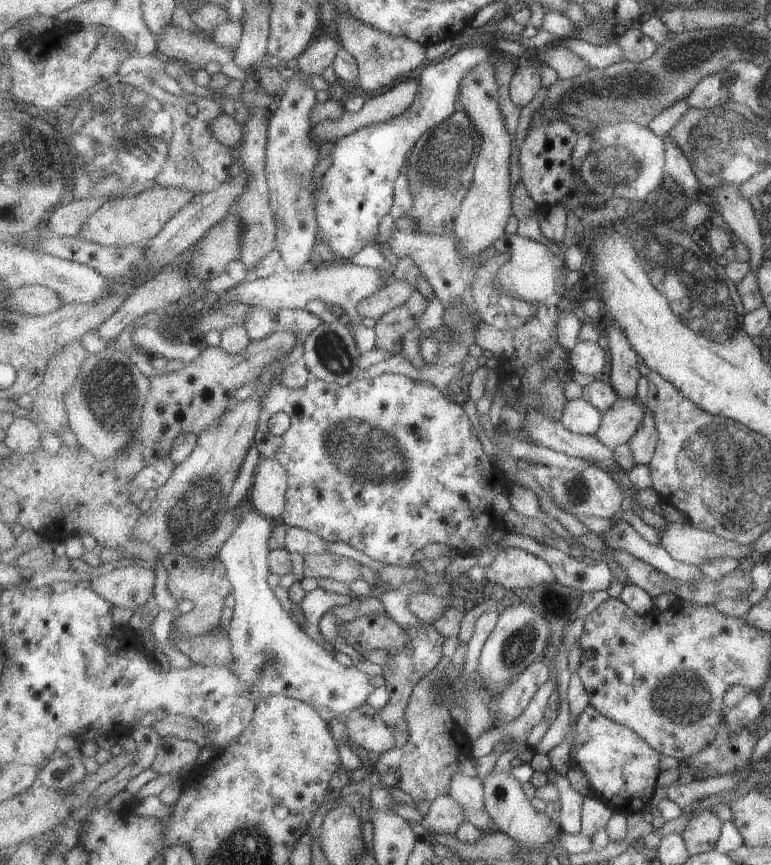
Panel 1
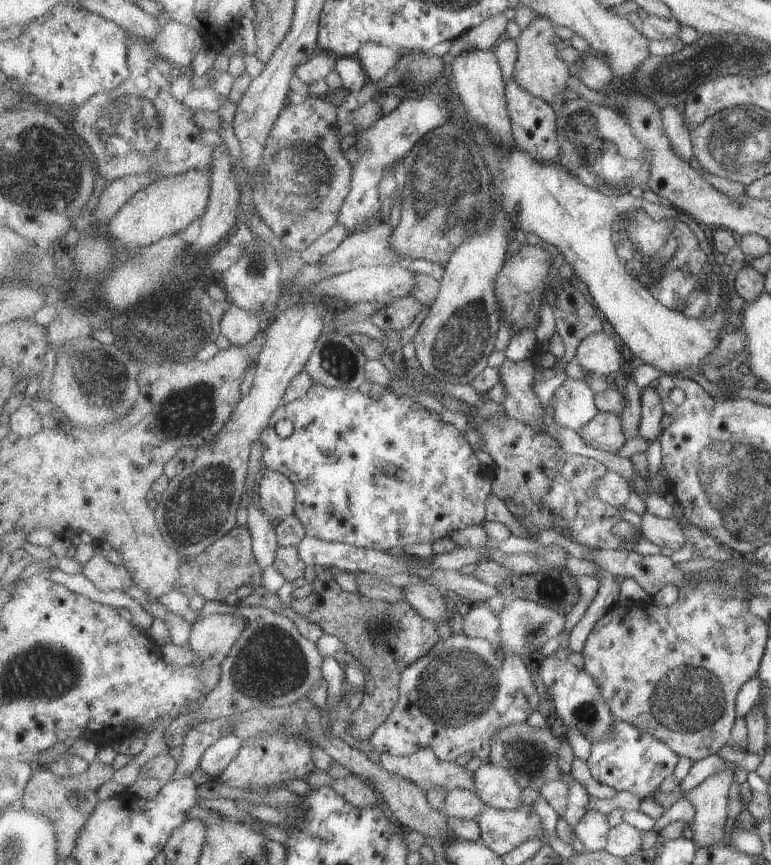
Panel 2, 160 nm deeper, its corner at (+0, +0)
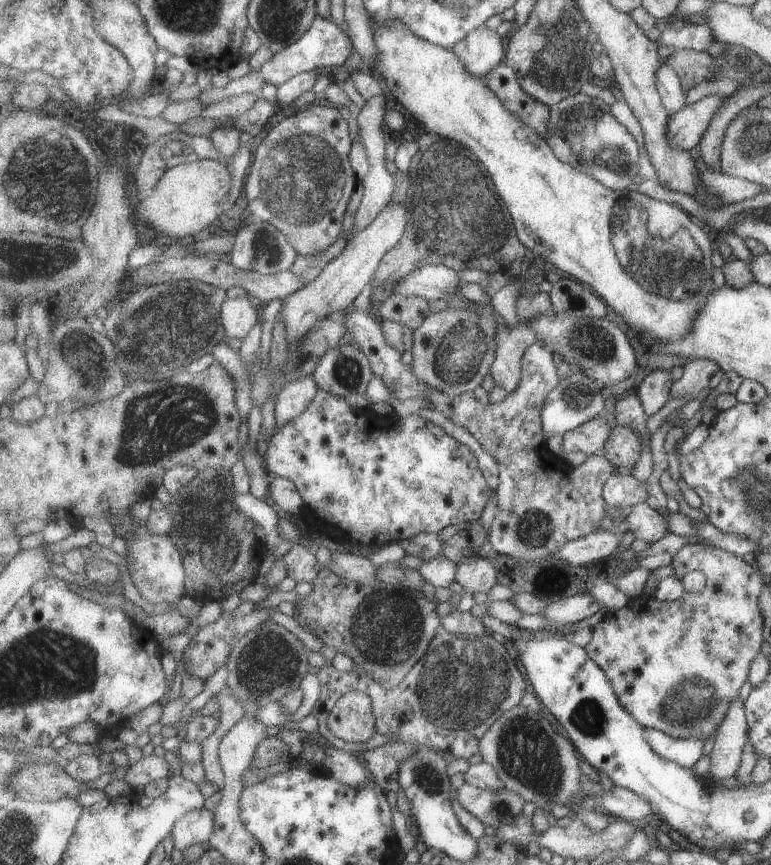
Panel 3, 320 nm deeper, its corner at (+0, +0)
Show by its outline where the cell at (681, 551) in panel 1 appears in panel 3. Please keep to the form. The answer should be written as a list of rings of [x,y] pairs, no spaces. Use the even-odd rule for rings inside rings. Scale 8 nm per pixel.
[[[640,503],[629,511],[626,526],[635,533],[636,538],[650,541],[657,549],[662,538],[668,534],[666,518],[648,503]]]

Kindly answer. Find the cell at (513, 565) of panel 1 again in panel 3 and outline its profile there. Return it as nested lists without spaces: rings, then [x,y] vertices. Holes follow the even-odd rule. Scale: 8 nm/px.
[[[472,555],[459,564],[457,582],[472,592],[488,592],[499,584],[501,573],[495,562],[481,555]]]

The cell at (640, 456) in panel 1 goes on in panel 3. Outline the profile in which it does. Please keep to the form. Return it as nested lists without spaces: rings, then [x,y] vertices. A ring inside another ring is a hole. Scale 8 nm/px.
[[[656,369],[648,372],[638,388],[638,393],[649,416],[660,412],[668,404],[674,383],[674,376],[670,369]]]

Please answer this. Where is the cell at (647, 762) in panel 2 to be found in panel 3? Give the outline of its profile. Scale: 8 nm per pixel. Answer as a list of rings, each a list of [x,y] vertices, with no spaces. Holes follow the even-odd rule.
[[[647,727],[647,739],[651,742],[653,749],[671,761],[679,762],[685,767],[693,767],[702,760],[704,756],[704,739],[692,737],[689,739],[674,738],[663,730]]]

